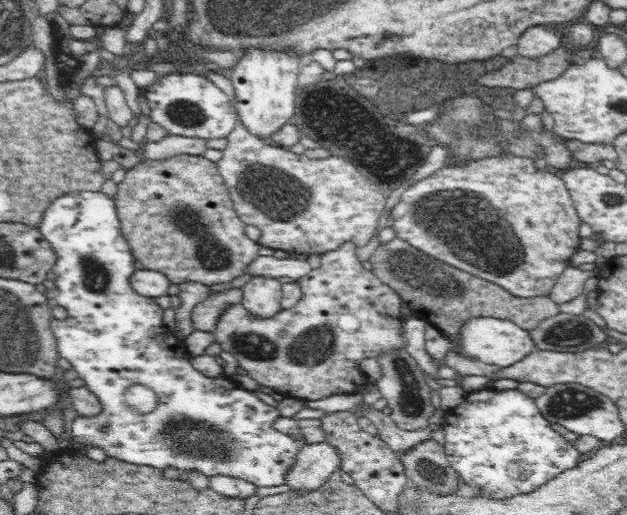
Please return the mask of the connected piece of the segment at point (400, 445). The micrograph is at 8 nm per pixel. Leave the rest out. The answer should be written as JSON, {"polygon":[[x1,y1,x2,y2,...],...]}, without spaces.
{"polygon":[[361,402,357,406,359,417,369,419,378,430,379,441,384,441,398,454,413,448,425,440,431,439,431,433,435,426,432,425,431,429,416,430,413,432,405,431,397,427,389,415,385,415,382,411,375,410,372,406]]}

